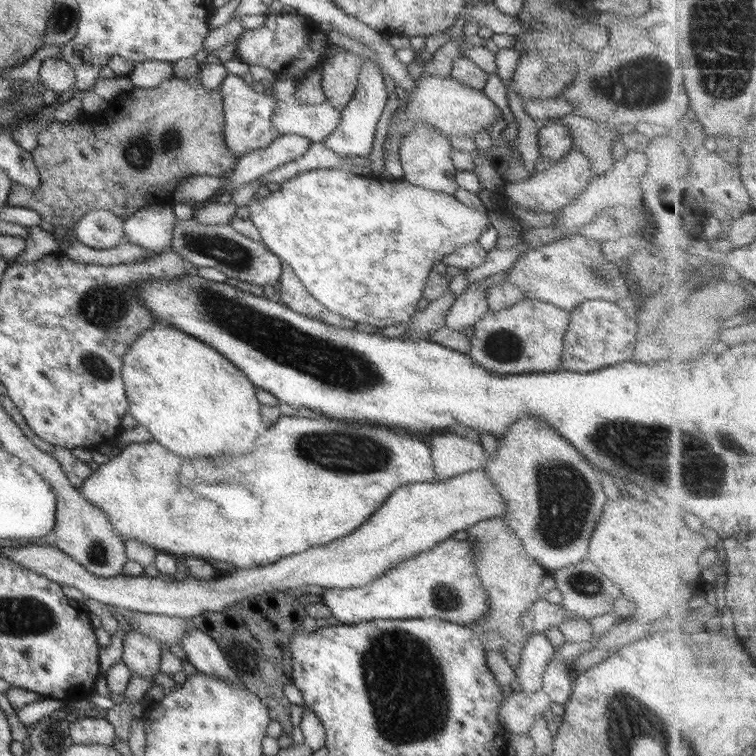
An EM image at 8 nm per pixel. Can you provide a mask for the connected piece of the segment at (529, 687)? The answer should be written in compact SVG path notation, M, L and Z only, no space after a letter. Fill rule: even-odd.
M532 633L520 653L522 658L519 666L512 671L513 677L519 684L516 692L530 694L541 691L543 674L548 663L555 656L555 648L544 633Z

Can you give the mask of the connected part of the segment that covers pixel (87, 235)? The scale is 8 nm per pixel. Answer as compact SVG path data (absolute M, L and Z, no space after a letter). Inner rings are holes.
M94 210L83 216L71 232L73 239L96 250L118 246L125 237L124 221L106 210Z

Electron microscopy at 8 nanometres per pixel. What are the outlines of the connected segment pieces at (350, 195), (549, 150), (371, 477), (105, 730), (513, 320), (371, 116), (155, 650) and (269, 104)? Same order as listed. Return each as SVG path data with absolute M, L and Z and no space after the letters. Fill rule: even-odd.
M312 169L302 171L299 175L294 175L292 179L279 183L279 185L281 187L278 191L271 192L262 199L252 199L250 204L246 205L249 207L249 220L258 228L263 246L276 255L281 262L286 263L307 289L307 292L330 312L356 323L361 322L376 326L376 328L408 323L417 311L418 301L423 297L426 282L432 274L432 266L443 262L445 257L458 248L468 246L472 242L478 242L481 234L488 229L490 224L486 209L478 211L470 209L469 206L464 206L457 198L454 198L452 194L426 190L406 182L403 178L396 182L390 182L383 178L356 175L352 171L344 169Z
M561 122L539 124L537 138L538 150L549 162L558 163L574 148L572 137Z
M296 414L295 416L282 415L274 426L268 427L255 442L256 448L244 456L216 456L204 460L188 460L189 457L172 454L155 439L143 443L130 443L122 448L122 453L101 464L99 468L86 478L78 489L86 501L99 508L109 517L111 526L122 542L137 540L147 544L157 551L184 558L197 557L213 562L220 568L246 570L268 566L282 557L304 552L307 548L320 546L352 534L366 518L382 506L396 488L402 488L416 483L434 483L435 472L432 466L431 450L425 438L417 437L402 431L385 428L370 423L336 420L330 417L310 419Z
M81 714L75 724L70 724L70 739L76 745L106 745L114 746L116 730L108 720Z
M525 301L485 314L472 335L468 358L498 374L524 374L561 370L564 335L571 313L547 303Z
M365 59L362 65L360 76L358 77L358 86L352 100L341 111L341 119L338 126L327 136L323 143L334 152L341 154L343 157L363 156L368 157L372 152L374 144L374 134L376 134L376 126L378 120L386 106L387 92L386 85L382 79L382 73L374 63Z
M138 630L128 631L123 636L123 653L121 661L126 664L133 675L139 674L142 678L152 680L152 684L155 685L154 676L161 672L161 648L159 640L143 635L138 632Z
M228 73L222 81L219 93L223 98L223 111L225 114L224 138L229 151L235 156L236 164L252 150L268 148L273 140L282 135L271 125L271 118L275 107L275 100L271 95L257 93L243 78Z

